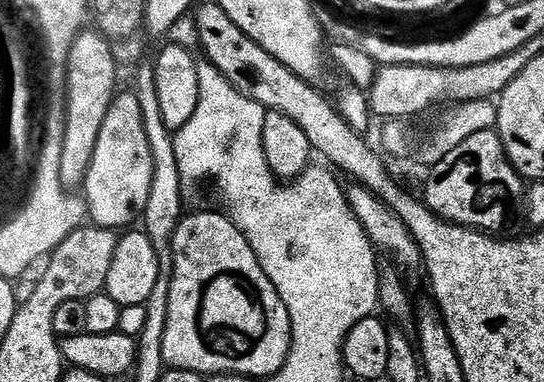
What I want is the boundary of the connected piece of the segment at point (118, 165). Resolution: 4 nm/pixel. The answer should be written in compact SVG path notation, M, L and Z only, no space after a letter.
M105 126L104 131L98 133L94 161L88 170L88 178L82 184L82 195L86 200L87 214L95 226L113 229L125 226L128 229L133 226L132 215L137 216L146 209L155 165L144 127L137 126L136 132L132 132L124 127L112 126Z

